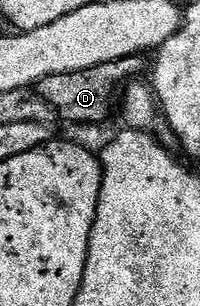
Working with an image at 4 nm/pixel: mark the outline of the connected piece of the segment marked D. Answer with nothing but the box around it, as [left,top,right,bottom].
[34,55,145,123]

